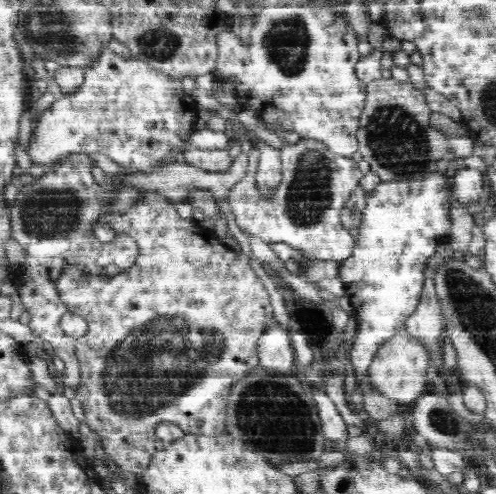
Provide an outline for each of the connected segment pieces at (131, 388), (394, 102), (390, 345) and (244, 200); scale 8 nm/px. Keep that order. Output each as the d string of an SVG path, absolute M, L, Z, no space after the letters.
M147 197L137 200L126 212L110 213L100 218L106 222L116 234L128 234L138 243L138 260L134 267L128 268L125 273L115 274L109 277L87 276L86 272L78 269L78 265L64 267L58 280L55 282L57 293L65 303L70 313L76 314L88 323L87 331L82 335L82 340L75 340L76 356L80 365L80 386L76 390L75 397L81 402L85 421L92 431L100 435L103 450L107 457L111 458L118 469L132 472L139 477L148 468L155 453L154 442L155 430L161 422L173 422L177 424L186 434L196 435L220 435L225 433L226 408L231 388L242 378L246 378L259 364L257 355L258 339L264 334L268 326L276 322L270 305L268 291L264 289L262 281L250 267L250 263L243 256L238 258L232 249L228 250L220 240L214 236L213 228L208 224L198 228L193 219L181 218L174 204L164 198Z
M386 75L368 83L365 89L366 104L356 132L357 150L381 182L424 176L428 170L435 170L433 164L436 166L440 160L448 158L451 149L446 135L431 126L433 112L427 106L425 95L411 81L398 82Z
M404 326L400 328L396 336L385 339L380 345L370 363L368 379L370 379L371 388L378 390L382 396L409 407L427 392L429 369L430 353L426 351L426 345L416 337L408 335Z
M301 138L296 144L283 146L280 154L283 167L282 183L270 195L264 196L257 189L258 149L253 147L248 152L249 166L246 175L227 195L231 212L234 214L238 226L269 243L286 243L312 260L346 260L354 248L354 239L342 226L341 212L352 196L352 192L359 188L364 177L358 164L350 156L334 154L322 141L316 139Z

